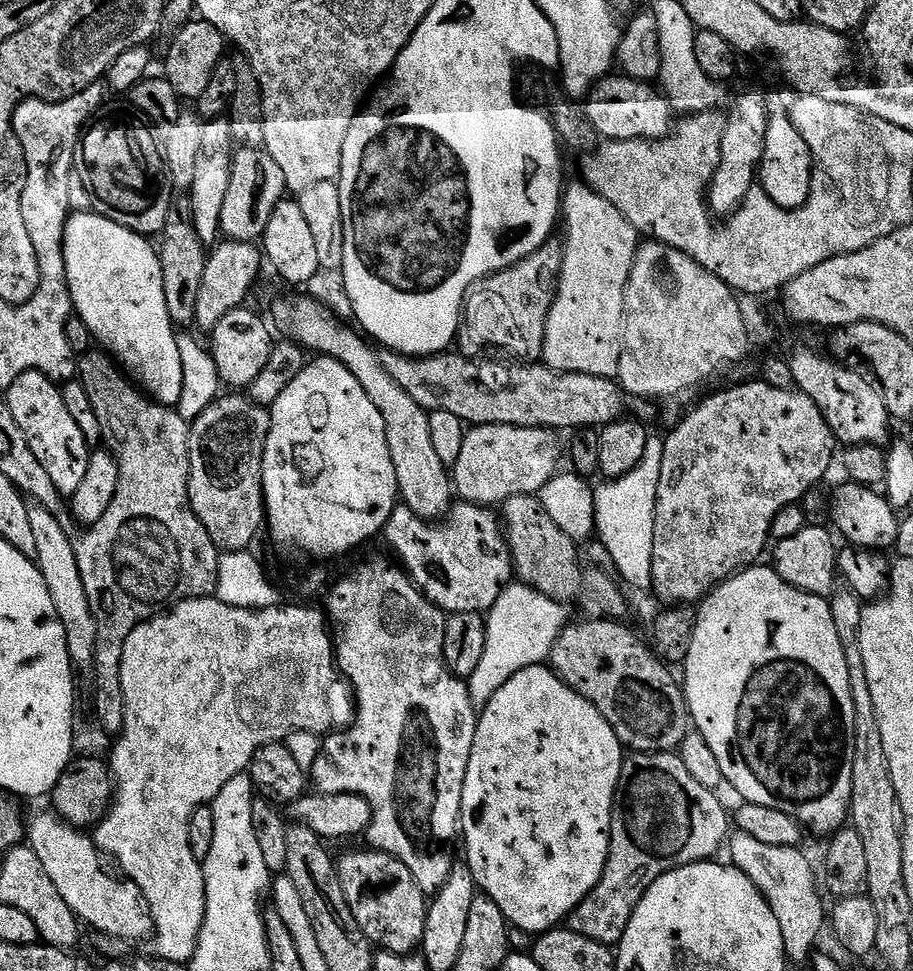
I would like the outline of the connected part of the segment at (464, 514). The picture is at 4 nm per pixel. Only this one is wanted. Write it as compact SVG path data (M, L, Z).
M453 503L447 516L439 522L418 518L409 508L398 506L390 514L382 533L382 540L392 547L391 555L402 565L425 598L440 607L445 614L453 612L487 613L494 606L504 589L514 580L512 555L508 553L508 541L502 531L501 521L491 507L479 504Z

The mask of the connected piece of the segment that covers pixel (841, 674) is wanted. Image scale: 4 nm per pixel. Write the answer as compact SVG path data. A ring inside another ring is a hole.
M745 567L699 601L690 654L682 665L682 687L688 703L688 715L695 731L700 732L710 750L714 750L727 787L732 787L741 796L741 801L782 810L782 814L790 814L805 829L835 834L845 827L849 819L854 778L854 698L850 698L850 670L846 670L846 654L842 654L842 642L838 639L838 629L834 627L831 603L825 597L790 586L777 574L775 567L760 567Z

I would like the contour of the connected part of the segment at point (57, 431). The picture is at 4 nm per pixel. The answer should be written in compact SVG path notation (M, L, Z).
M27 372L14 378L12 385L6 389L6 395L10 414L14 414L14 422L18 422L18 430L22 430L30 446L30 454L38 458L43 479L48 479L64 498L71 498L82 483L92 452L86 438L82 438L82 430L78 430L70 410L66 410L61 385L41 372Z

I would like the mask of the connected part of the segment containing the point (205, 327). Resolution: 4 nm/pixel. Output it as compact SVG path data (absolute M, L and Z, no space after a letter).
M229 240L217 243L209 251L206 262L206 274L202 274L202 286L198 294L195 327L201 328L204 334L210 334L230 310L238 310L249 303L248 295L260 276L262 252L255 243L246 240Z

